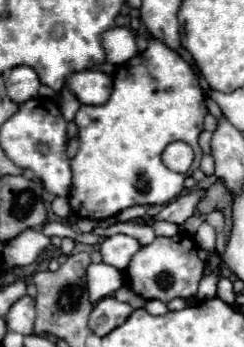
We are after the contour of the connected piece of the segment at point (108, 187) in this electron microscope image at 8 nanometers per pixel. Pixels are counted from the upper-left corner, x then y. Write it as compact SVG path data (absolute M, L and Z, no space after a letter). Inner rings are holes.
M149 39L147 51L135 55L131 61L127 61L125 65L121 65L121 67L117 69L117 73L113 75L113 93L111 93L109 101L107 101L105 105L97 105L97 107L81 105L81 109L79 109L77 115L75 115L75 123L77 123L77 127L79 127L79 141L81 141L81 145L79 145L77 155L71 159L73 187L71 187L71 193L69 193L69 205L71 205L71 209L73 209L73 215L75 215L75 217L87 217L87 219L101 221L101 219L115 217L119 211L123 211L123 209L127 209L127 207L133 207L133 205L163 205L163 203L169 203L169 201L173 201L175 197L179 197L179 193L183 191L183 181L185 181L185 177L191 175L191 171L199 165L199 161L201 161L201 157L203 157L203 153L201 153L201 149L199 149L199 145L197 145L197 137L199 137L199 133L203 131L203 115L205 115L205 113L207 113L207 107L205 107L205 103L203 103L203 91L201 91L201 87L199 87L197 75L195 75L195 71L191 69L191 65L189 65L179 53L169 51L169 47L165 47L163 43L157 43L157 39ZM173 141L185 141L185 143L191 145L193 151L195 151L193 167L191 167L191 171L185 173L185 175L175 173L175 171L169 171L169 169L163 165L163 161L161 161L163 149L165 149L169 143L173 143Z

